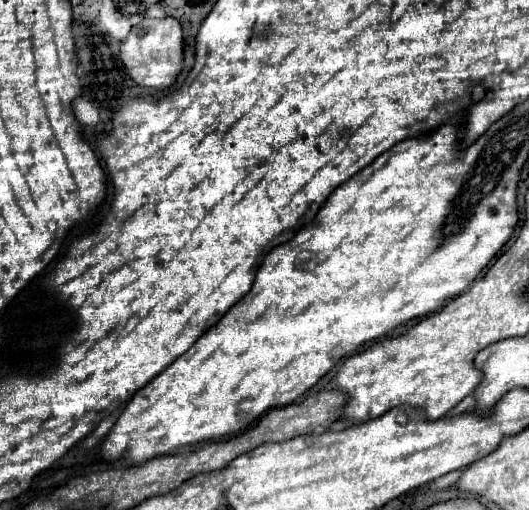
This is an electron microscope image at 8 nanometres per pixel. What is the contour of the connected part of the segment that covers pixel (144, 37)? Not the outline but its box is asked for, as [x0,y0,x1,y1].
[121,18,183,88]

